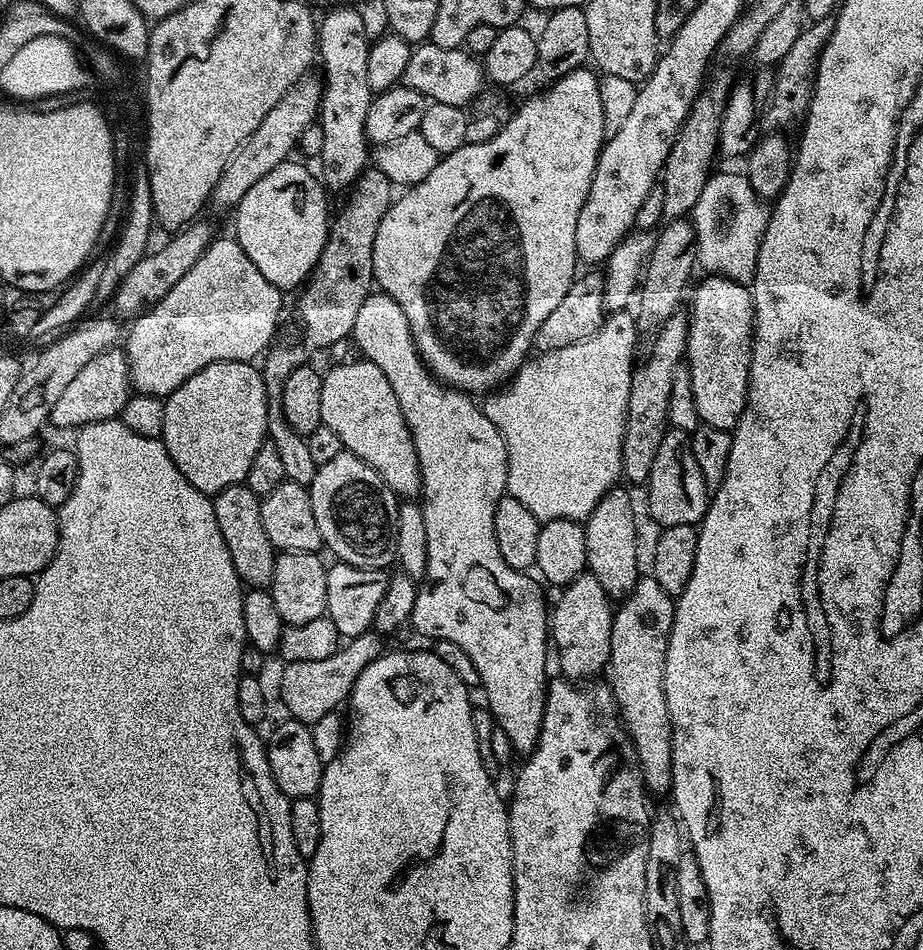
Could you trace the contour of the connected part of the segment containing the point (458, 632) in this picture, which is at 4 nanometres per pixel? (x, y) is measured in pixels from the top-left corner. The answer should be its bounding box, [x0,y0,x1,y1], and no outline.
[350,294,550,754]

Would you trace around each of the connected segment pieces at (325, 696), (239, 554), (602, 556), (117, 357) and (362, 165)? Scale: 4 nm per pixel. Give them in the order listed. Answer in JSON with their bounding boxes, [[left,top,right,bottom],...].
[[281,631,384,726],[212,483,278,589],[583,486,642,598],[50,346,130,430],[317,6,374,191]]

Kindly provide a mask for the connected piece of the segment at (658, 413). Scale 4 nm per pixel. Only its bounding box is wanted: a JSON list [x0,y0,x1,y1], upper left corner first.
[623,312,688,485]

